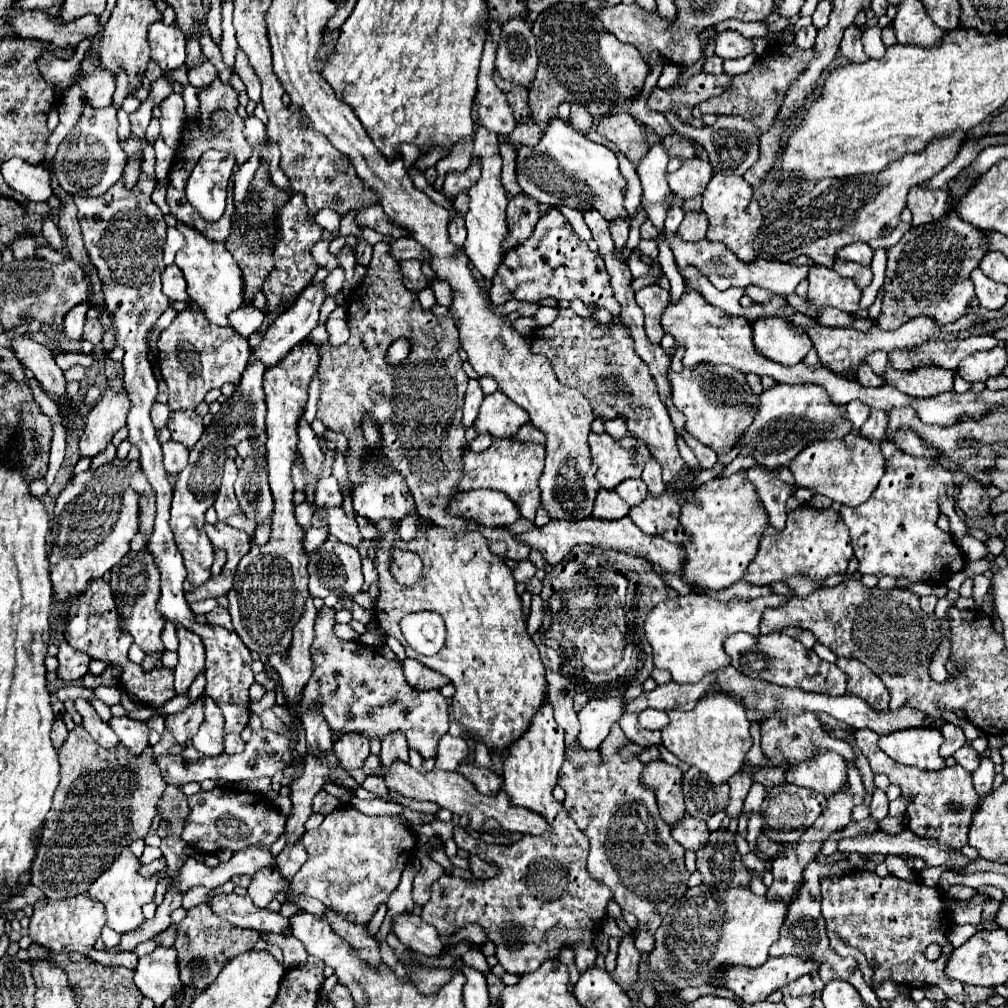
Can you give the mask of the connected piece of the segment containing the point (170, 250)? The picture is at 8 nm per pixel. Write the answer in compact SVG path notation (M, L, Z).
M169 227L167 229L167 243L165 243L165 263L171 265L173 259L175 259L175 255L177 255L177 251L181 251L183 247L185 247L183 235L177 229Z

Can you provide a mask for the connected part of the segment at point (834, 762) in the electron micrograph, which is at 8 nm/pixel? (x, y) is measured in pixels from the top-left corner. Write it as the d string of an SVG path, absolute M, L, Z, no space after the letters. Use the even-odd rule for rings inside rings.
M833 751L817 753L817 757L801 763L783 763L783 767L787 783L815 789L825 797L833 795L847 781L845 759Z

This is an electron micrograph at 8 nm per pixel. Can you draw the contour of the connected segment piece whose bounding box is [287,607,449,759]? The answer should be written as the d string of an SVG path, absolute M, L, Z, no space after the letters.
M323 607L319 611L317 623L315 623L315 641L313 641L313 649L311 649L313 675L307 681L305 689L301 691L301 701L295 707L295 711L293 711L293 707L287 705L291 715L301 725L301 713L305 713L305 709L313 709L313 705L317 705L317 701L321 701L321 715L329 723L331 733L343 733L343 735L345 733L369 733L369 739L381 739L381 737L385 737L385 733L393 733L395 729L401 729L409 741L409 749L419 751L423 759L437 757L437 743L449 729L447 699L437 689L417 691L417 689L409 687L403 677L403 669L401 669L399 661L389 661L383 655L379 659L377 649L367 647L363 643L337 639L333 633L333 625L335 625L333 617L335 617L335 611L331 607Z

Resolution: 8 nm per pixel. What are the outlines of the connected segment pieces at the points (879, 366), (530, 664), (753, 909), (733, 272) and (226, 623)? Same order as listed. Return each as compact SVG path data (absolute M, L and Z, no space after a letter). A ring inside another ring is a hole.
M875 351L873 355L869 355L869 357L867 357L867 363L871 365L871 369L873 369L873 371L877 371L879 375L883 375L883 373L885 373L887 359L889 359L889 355L887 355L885 351Z
M425 521L423 527L417 531L415 539L407 541L405 547L401 545L401 549L411 549L421 557L423 579L421 579L421 583L417 583L413 587L403 587L389 575L391 543L397 543L397 541L399 541L397 523L389 531L379 531L379 537L373 541L375 543L373 545L373 549L375 549L373 565L379 575L379 597L377 597L377 603L373 609L375 621L383 627L383 631L387 635L391 635L403 643L407 657L417 659L423 665L427 665L429 669L439 671L451 679L451 683L455 685L453 715L463 725L465 731L469 731L475 739L481 739L489 749L509 747L529 727L529 721L531 721L533 713L541 707L543 695L547 689L545 667L541 663L537 645L533 643L531 635L527 633L527 617L523 613L521 595L515 591L517 583L513 581L513 571L507 567L505 557L497 557L497 555L493 555L493 551L489 551L489 545L485 543L485 537L481 537L481 531L453 533L453 531L441 529L439 525L433 525L431 521ZM413 611L439 613L447 625L447 641L435 657L423 657L423 655L411 651L399 631L399 619Z
M705 883L691 887L681 897L681 901L677 901L677 905L673 905L667 911L665 919L661 921L661 927L657 929L655 949L649 955L649 965L653 971L657 971L659 979L671 983L675 989L709 983L711 973L727 965L759 967L769 957L769 947L779 937L779 929L783 925L787 909L789 905L785 905L785 901L769 901L767 895L759 897L749 887L713 889L713 885L705 885Z
M665 233L669 239L669 247L673 249L677 267L685 267L685 265L695 265L717 289L725 291L729 287L747 287L747 285L759 285L763 289L769 289L777 295L793 295L795 287L807 279L807 273L813 265L795 265L795 263L781 263L781 261L763 261L763 259L755 259L751 263L743 263L739 261L729 249L725 249L725 245L721 243L711 243L711 241L699 241L699 243L685 243L681 241L675 233Z
M217 607L217 609L213 609L211 613L207 613L207 623L221 625L221 627L225 627L225 629L233 631L233 625L231 625L231 615L229 615L229 611L227 611L227 609L223 609L223 607Z

